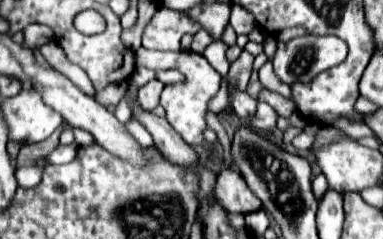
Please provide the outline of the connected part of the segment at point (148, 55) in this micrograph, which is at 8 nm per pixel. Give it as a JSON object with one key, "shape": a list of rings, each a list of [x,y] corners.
{"shape":[[[138,48],[136,50],[136,66],[146,67],[151,70],[158,68],[176,68],[184,74],[184,80],[178,84],[170,84],[162,90],[160,96],[160,104],[166,110],[166,120],[170,122],[170,126],[190,144],[190,146],[198,146],[204,144],[204,130],[206,126],[206,114],[208,110],[208,102],[216,96],[216,92],[220,90],[220,74],[208,64],[208,60],[204,56],[198,56],[196,52],[154,52],[154,50],[144,50]]]}

